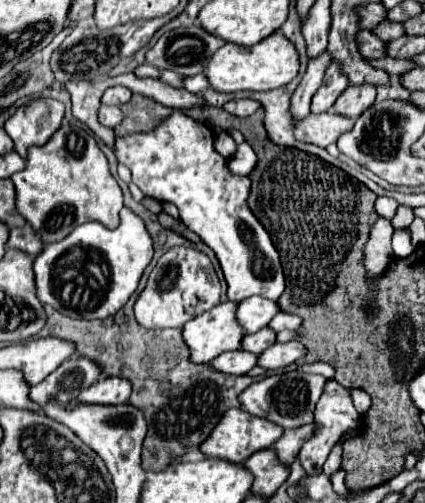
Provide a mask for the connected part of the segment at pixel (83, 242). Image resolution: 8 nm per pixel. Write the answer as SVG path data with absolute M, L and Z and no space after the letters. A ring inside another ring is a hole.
M128 207L120 211L120 225L116 229L106 229L100 223L84 223L76 227L68 237L56 243L48 243L40 255L36 255L36 289L38 289L38 299L42 303L52 305L60 313L74 317L74 319L106 319L114 315L136 291L138 281L152 261L154 255L154 245L152 237L144 227L144 221L134 215Z

